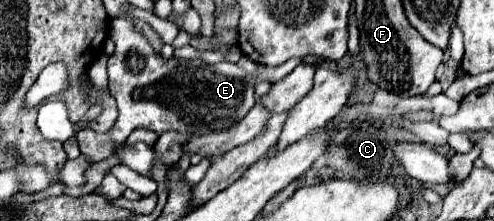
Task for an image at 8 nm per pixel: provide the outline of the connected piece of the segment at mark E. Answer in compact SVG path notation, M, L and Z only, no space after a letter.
M118 17L110 21L110 37L116 43L114 55L108 59L108 79L110 79L110 95L116 99L118 105L118 119L114 127L106 133L96 133L92 129L78 131L78 143L82 155L88 155L92 161L102 161L112 155L112 143L122 143L128 139L128 135L138 129L150 129L156 133L164 131L178 131L186 135L202 135L212 131L222 131L228 127L234 127L236 121L244 119L248 111L254 107L254 81L256 77L250 77L244 69L240 69L234 63L222 61L216 65L208 65L202 59L162 59L154 53L152 45L146 41L144 33L138 31L128 17Z

